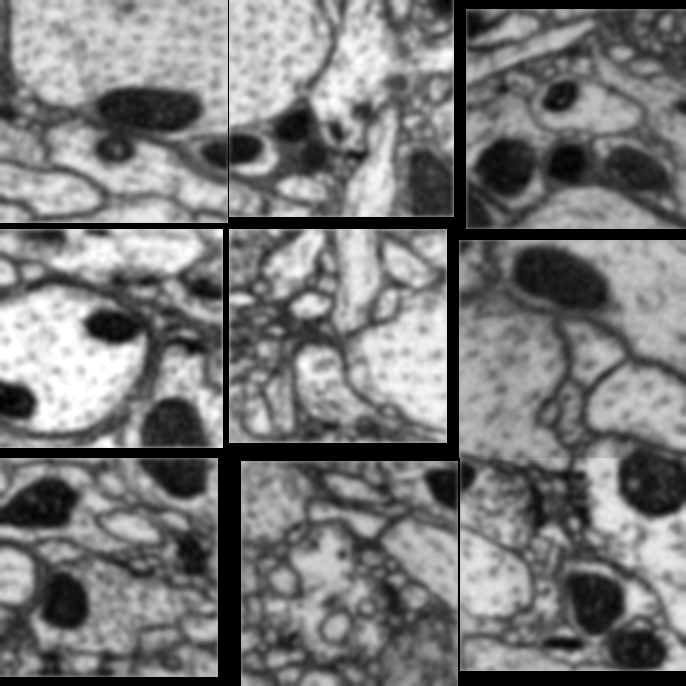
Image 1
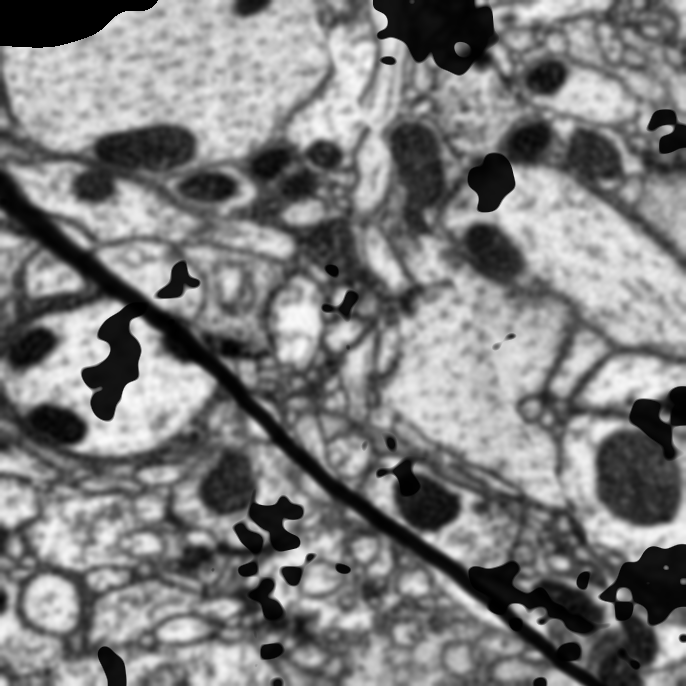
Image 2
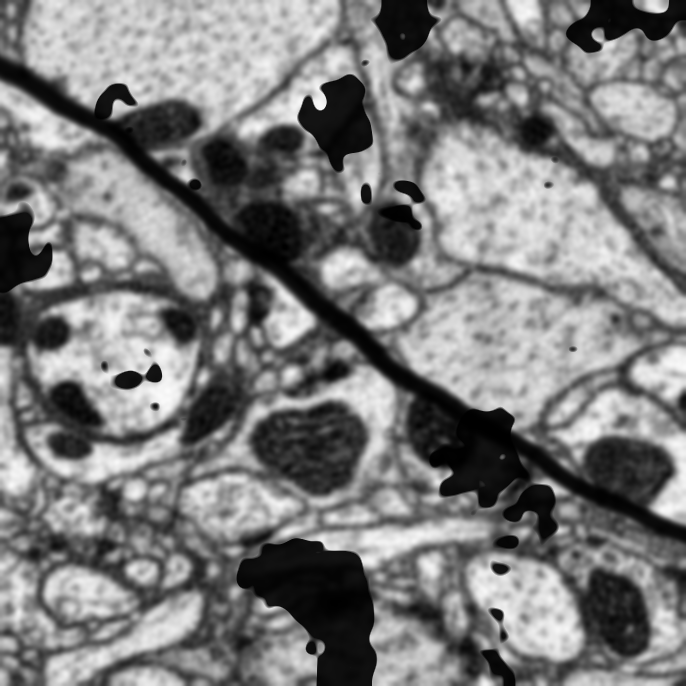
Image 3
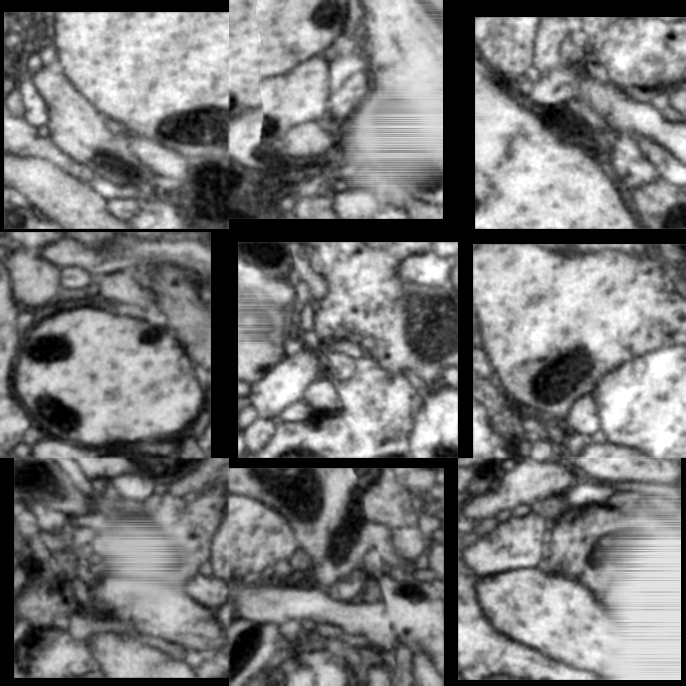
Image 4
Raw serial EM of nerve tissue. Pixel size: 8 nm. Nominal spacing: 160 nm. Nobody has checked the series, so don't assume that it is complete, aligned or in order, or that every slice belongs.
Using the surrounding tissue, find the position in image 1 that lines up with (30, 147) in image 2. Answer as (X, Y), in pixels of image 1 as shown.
(40, 96)

